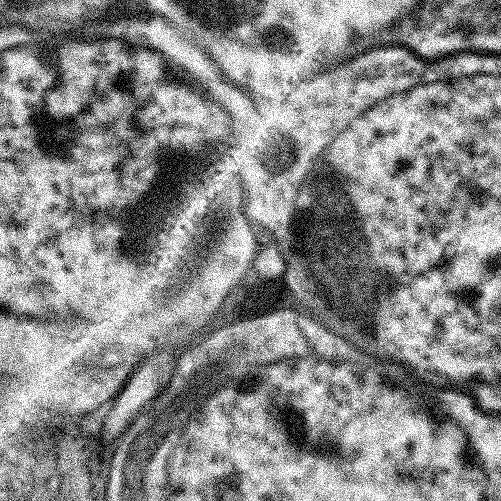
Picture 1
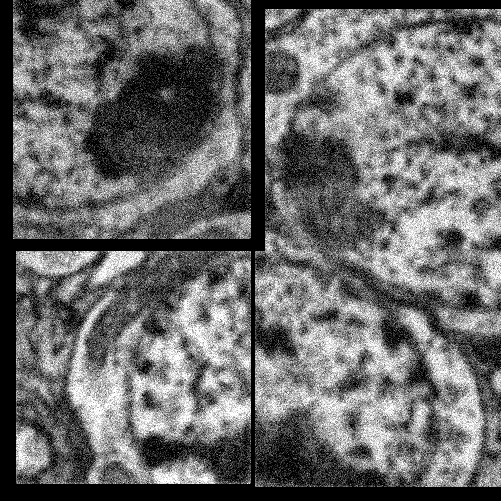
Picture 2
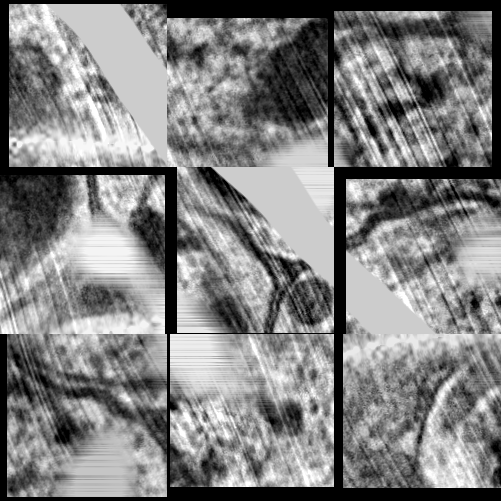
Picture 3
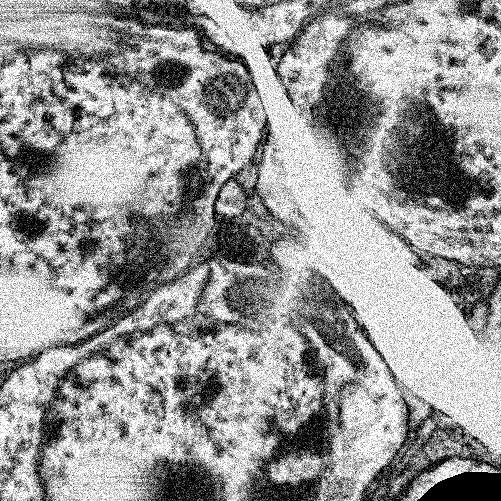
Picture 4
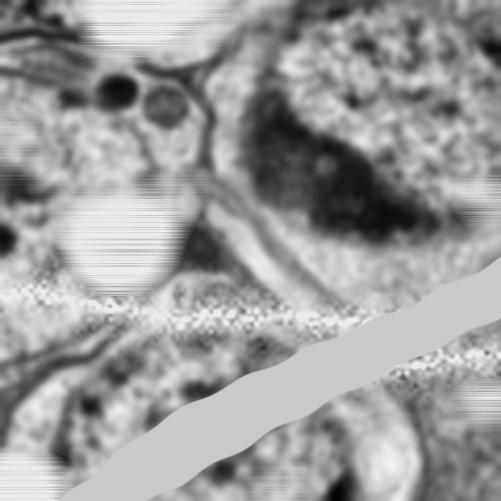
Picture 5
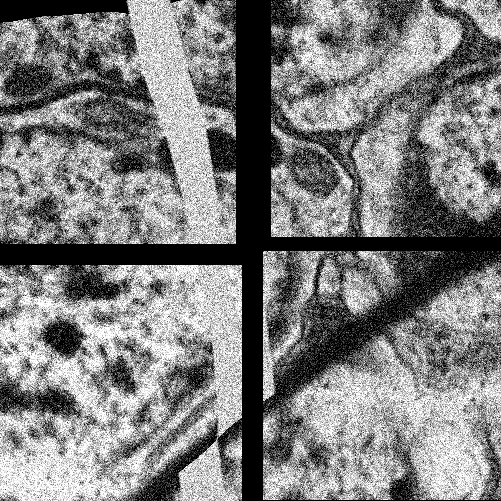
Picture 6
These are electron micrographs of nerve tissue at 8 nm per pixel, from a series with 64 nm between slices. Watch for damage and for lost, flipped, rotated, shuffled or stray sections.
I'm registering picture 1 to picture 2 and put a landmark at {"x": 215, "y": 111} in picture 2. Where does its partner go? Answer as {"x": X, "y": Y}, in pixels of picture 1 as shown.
{"x": 223, "y": 217}

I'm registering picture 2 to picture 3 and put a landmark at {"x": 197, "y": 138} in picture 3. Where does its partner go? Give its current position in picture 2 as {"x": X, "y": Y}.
{"x": 19, "y": 189}

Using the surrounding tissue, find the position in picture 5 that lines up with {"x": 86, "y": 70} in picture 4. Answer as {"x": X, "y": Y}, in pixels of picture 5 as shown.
{"x": 47, "y": 90}

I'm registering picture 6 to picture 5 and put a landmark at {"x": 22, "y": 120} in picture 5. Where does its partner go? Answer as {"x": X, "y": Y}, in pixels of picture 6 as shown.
{"x": 81, "y": 187}

